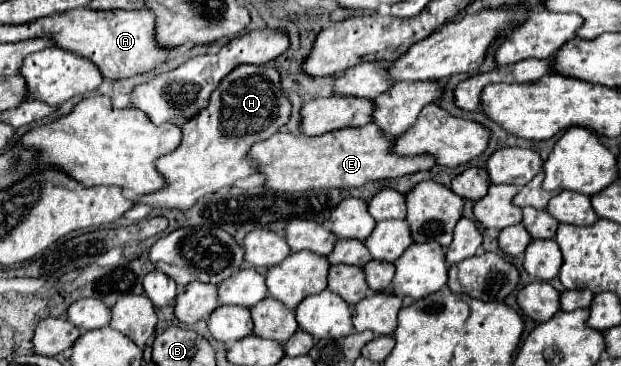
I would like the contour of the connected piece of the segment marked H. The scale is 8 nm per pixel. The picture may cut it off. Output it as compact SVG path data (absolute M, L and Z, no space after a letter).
M274 63L238 65L238 69L232 69L230 75L220 81L218 89L214 89L208 107L182 125L184 137L180 147L156 161L158 171L166 179L166 187L138 197L136 203L188 209L206 193L212 195L232 187L250 193L266 189L265 178L256 172L258 165L248 157L248 151L254 143L266 141L282 125L286 125L290 119L290 109L292 105L286 99L280 73Z

